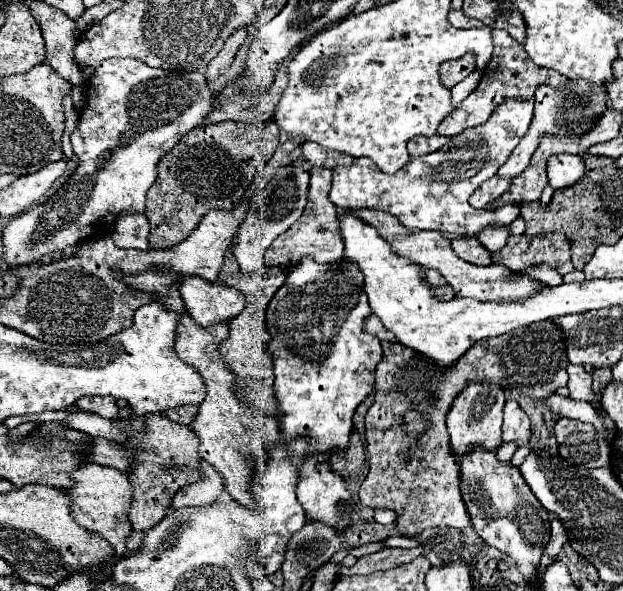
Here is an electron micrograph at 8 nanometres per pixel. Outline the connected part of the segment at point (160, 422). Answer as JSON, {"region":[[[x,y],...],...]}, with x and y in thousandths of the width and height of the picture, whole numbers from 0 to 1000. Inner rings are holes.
{"region":[[[247,699],[231,702],[231,729],[215,729],[209,706],[189,706],[183,712],[205,733],[202,746],[196,746],[193,756],[202,760],[205,773],[212,773],[212,800],[205,800],[205,810],[212,817],[212,854],[205,875],[215,898],[234,898],[238,892],[263,878],[286,827],[321,810],[318,787],[324,773],[318,766],[318,739],[305,723],[286,719],[263,702]]]}

